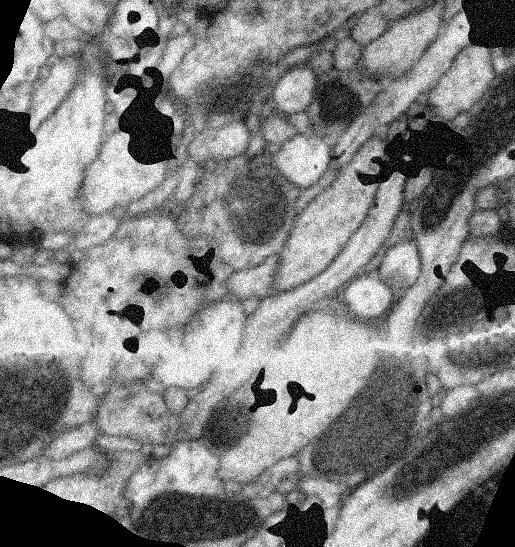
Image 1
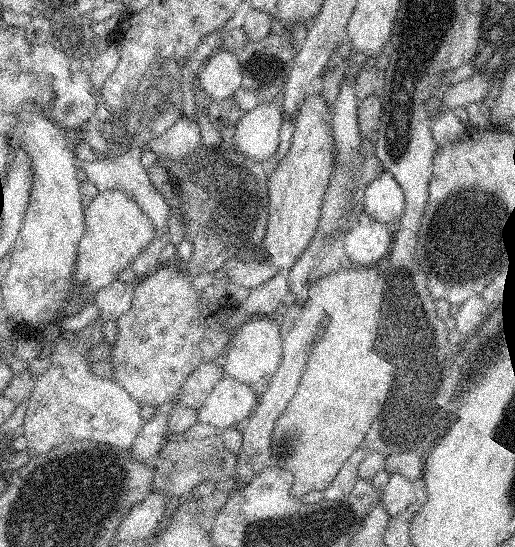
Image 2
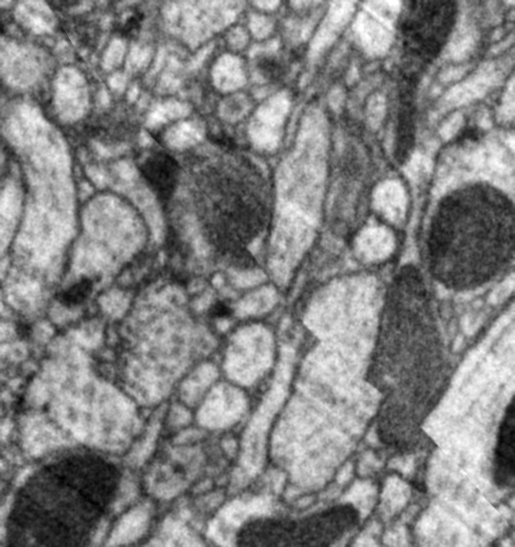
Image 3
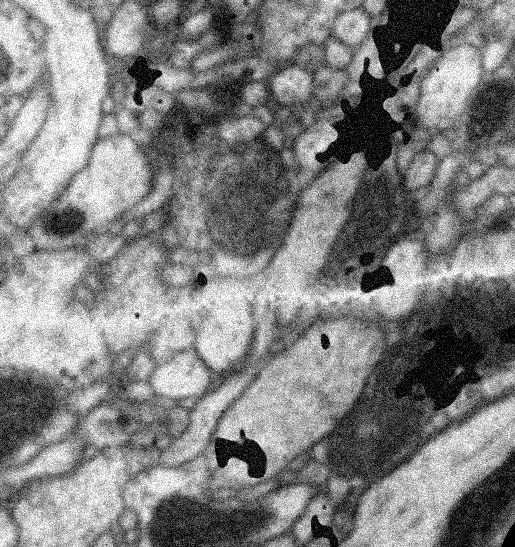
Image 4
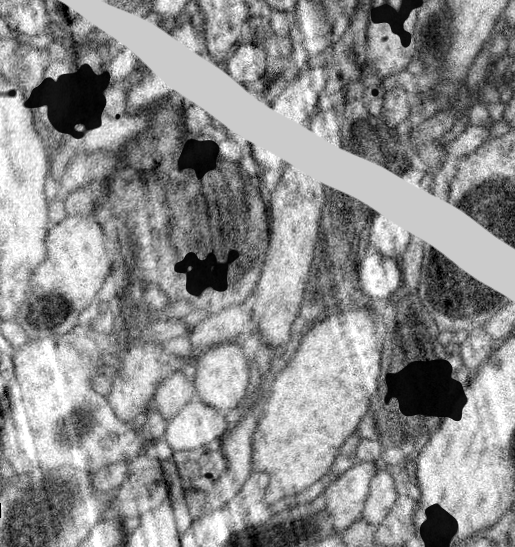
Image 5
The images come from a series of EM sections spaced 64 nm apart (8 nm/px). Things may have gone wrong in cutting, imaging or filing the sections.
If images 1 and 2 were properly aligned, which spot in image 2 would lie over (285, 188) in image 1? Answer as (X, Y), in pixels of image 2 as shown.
(247, 170)

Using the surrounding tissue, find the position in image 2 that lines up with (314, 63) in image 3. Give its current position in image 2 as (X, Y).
(311, 63)

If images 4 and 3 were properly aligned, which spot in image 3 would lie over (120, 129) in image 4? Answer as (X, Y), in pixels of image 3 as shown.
(98, 188)

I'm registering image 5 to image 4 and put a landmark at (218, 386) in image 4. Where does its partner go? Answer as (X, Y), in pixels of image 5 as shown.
(235, 418)

